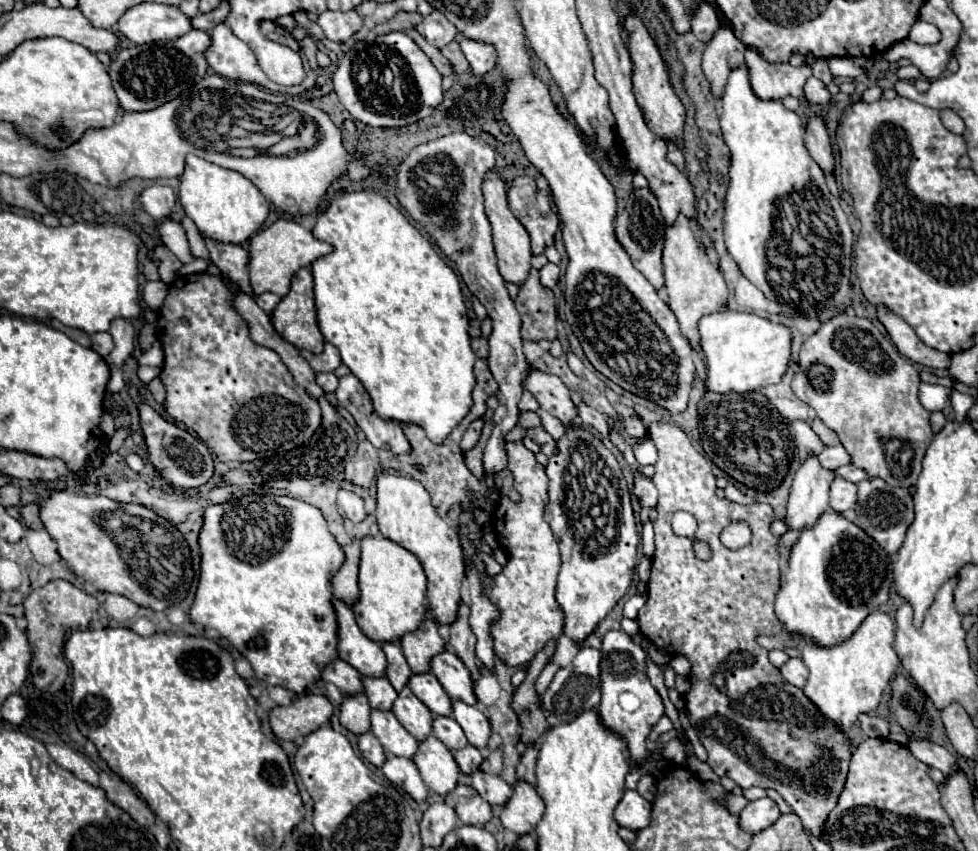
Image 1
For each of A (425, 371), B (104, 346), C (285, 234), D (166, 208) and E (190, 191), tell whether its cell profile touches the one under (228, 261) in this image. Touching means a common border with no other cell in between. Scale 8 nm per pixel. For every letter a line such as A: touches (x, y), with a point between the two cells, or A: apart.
A: apart
B: apart
C: touches (249, 273)
D: apart
E: touches (222, 242)

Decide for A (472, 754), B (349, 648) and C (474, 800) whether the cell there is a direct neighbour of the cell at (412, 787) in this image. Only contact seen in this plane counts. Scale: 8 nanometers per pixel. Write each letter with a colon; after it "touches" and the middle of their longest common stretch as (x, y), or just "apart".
A: apart
B: apart
C: apart

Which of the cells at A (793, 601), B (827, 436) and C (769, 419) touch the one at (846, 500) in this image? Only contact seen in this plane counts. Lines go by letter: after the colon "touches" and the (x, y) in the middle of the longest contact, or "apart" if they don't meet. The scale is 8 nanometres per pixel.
A: touches (837, 511)
B: apart
C: apart

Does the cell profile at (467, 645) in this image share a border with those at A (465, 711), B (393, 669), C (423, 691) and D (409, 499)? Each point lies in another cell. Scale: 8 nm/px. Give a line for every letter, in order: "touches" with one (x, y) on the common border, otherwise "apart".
A: apart
B: apart
C: apart
D: touches (456, 614)

